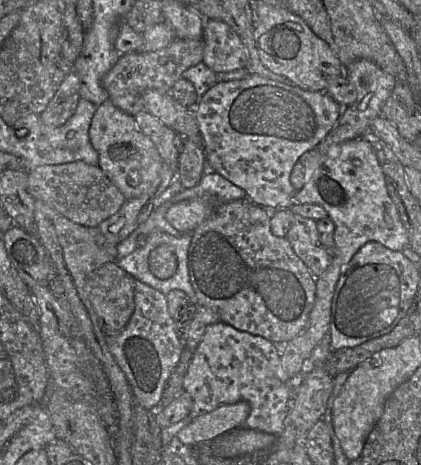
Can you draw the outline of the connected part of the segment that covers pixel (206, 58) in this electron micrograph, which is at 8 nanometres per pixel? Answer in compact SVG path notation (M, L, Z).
M205 20L203 63L216 74L244 69L249 60L246 46L225 22Z

